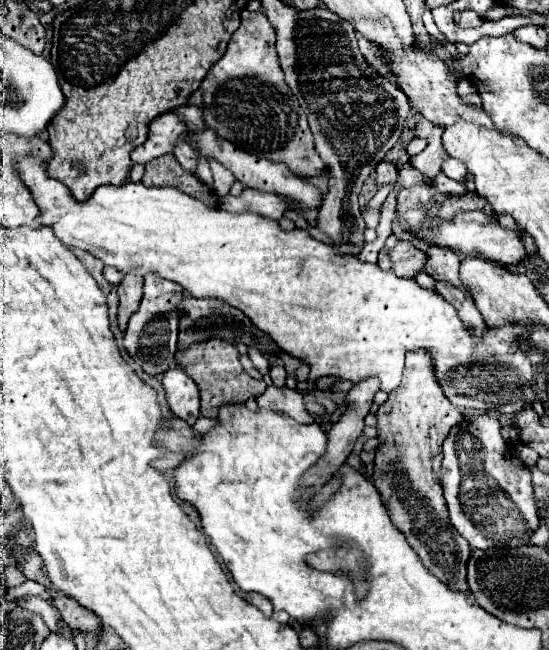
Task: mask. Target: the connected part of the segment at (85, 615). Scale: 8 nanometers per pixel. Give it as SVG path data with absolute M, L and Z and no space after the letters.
M50 588L50 592L54 596L54 606L60 610L62 618L68 622L70 628L84 630L84 632L98 632L100 622L98 622L98 618L92 612L88 612L86 608L76 604L72 598L60 594L60 592L56 592L52 588Z

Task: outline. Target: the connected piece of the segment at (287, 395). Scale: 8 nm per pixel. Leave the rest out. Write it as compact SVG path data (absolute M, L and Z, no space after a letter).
M268 386L264 394L256 396L256 402L260 408L274 408L278 412L284 412L286 416L290 416L292 420L306 424L306 422L314 422L316 418L306 410L304 400L302 400L302 392L300 390L292 390L288 386L276 388L276 386Z

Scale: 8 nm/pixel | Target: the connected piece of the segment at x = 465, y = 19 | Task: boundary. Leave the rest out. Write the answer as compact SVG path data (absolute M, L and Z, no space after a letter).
M462 10L462 12L454 12L454 22L460 28L478 28L482 24L482 18L472 10Z

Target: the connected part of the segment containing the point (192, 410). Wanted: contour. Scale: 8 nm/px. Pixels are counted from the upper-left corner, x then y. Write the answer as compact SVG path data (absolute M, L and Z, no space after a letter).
M182 366L168 368L160 378L170 410L184 422L196 422L200 416L200 392L198 384L186 374Z

